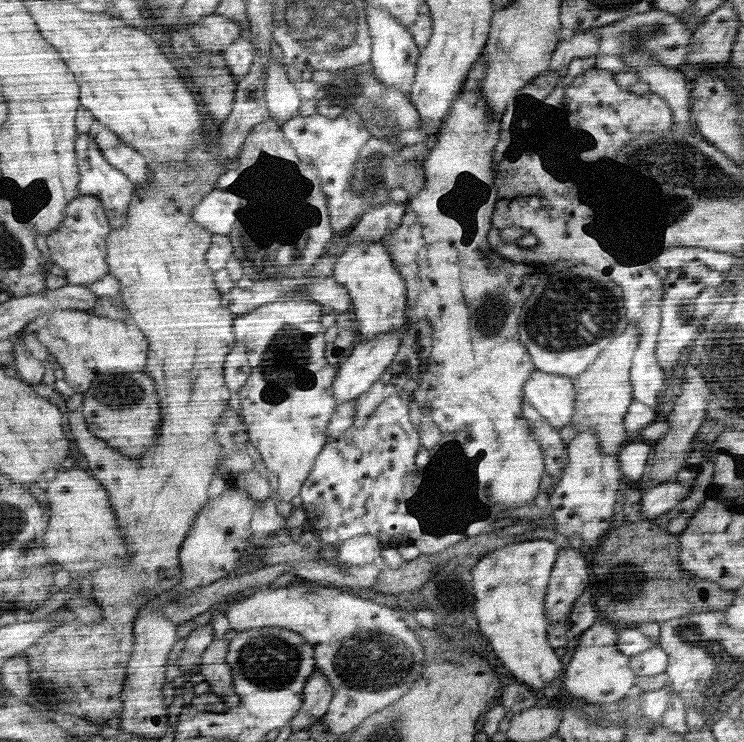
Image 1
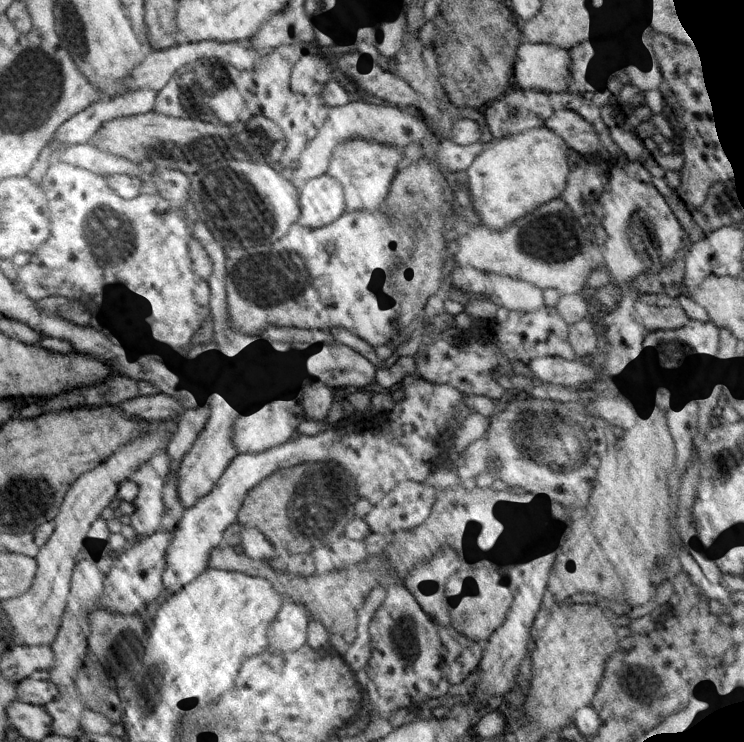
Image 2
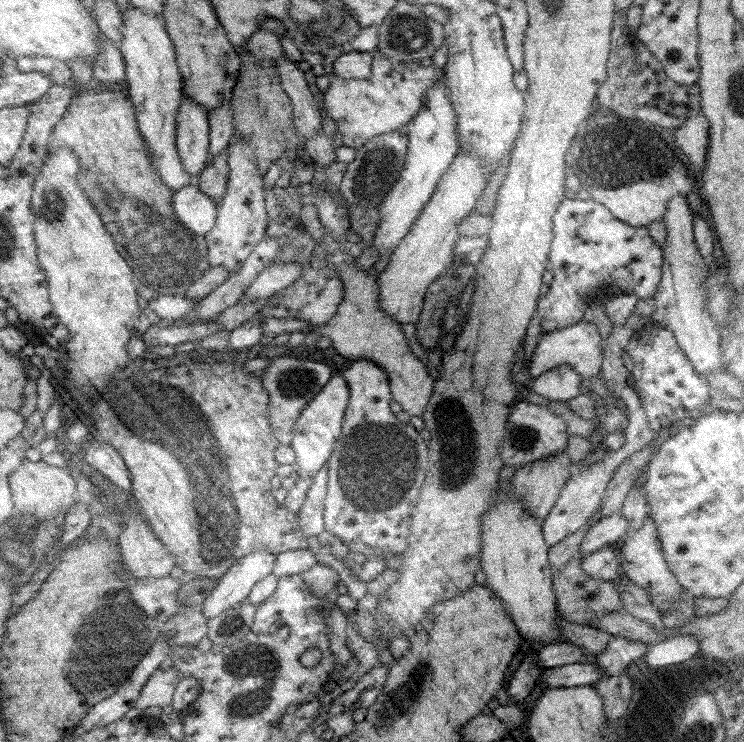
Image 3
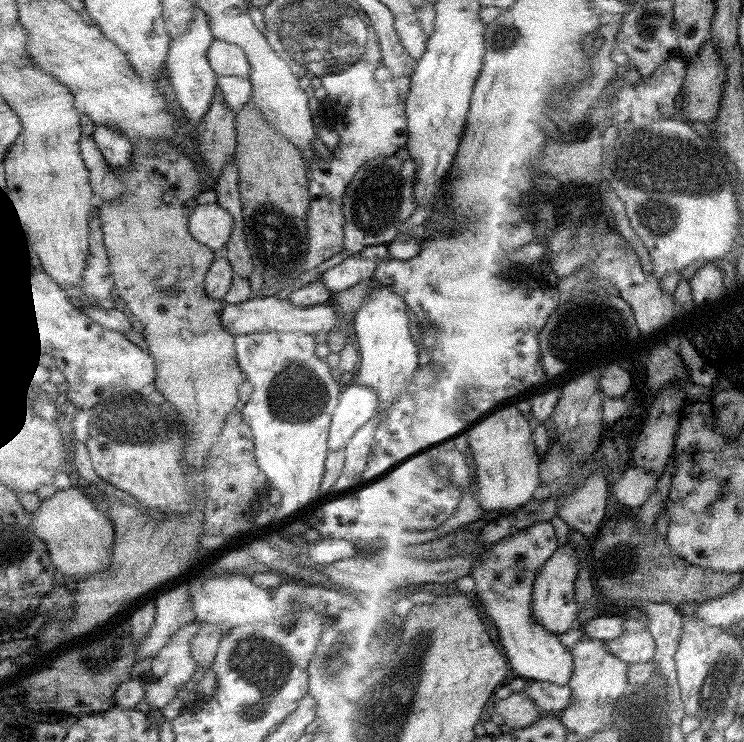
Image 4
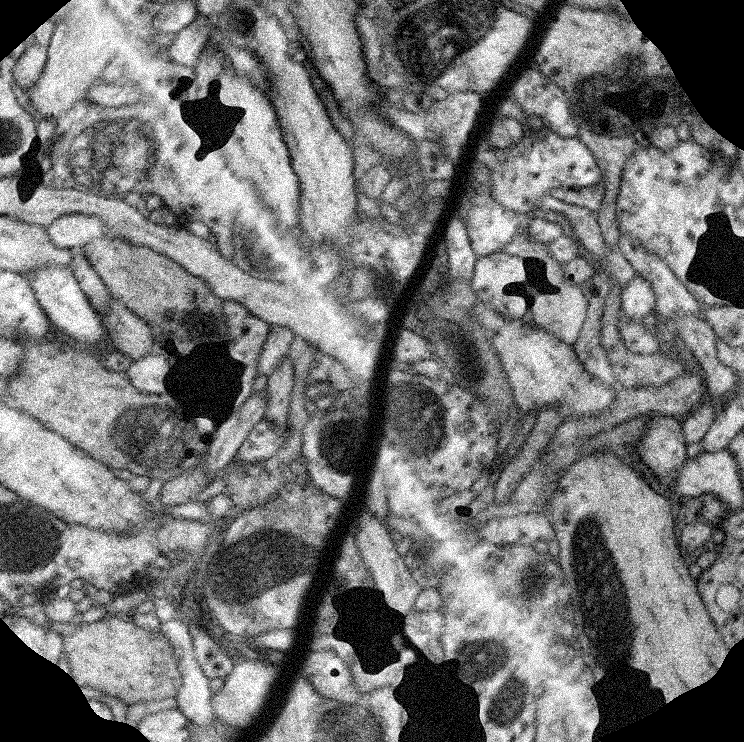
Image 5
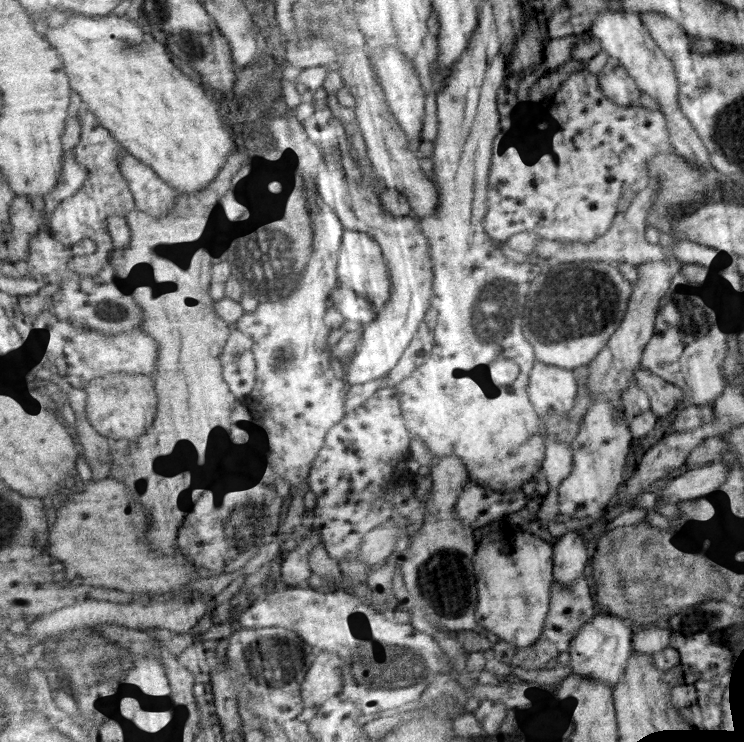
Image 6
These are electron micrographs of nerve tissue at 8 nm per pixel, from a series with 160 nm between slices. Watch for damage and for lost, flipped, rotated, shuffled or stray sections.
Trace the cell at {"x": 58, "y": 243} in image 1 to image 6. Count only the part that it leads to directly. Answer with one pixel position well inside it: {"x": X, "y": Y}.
{"x": 85, "y": 216}

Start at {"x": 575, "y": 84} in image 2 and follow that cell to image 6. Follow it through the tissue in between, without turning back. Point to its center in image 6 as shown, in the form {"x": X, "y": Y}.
{"x": 595, "y": 740}

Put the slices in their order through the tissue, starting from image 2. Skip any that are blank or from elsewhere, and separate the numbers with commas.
2, 6, 1, 4, 5, 3

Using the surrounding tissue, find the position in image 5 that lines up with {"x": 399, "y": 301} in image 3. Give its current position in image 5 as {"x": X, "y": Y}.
{"x": 359, "y": 302}

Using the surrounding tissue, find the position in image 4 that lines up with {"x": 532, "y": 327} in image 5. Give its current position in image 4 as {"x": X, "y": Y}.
{"x": 524, "y": 454}

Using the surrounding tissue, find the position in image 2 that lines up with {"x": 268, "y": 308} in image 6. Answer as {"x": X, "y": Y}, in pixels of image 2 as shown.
{"x": 347, "y": 490}

